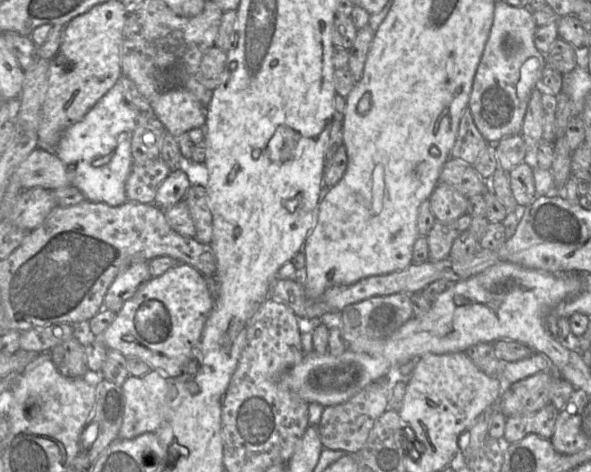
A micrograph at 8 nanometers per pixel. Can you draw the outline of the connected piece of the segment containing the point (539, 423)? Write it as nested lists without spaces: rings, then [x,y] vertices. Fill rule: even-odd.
[[[552,403],[542,409],[506,418],[504,438],[509,443],[515,443],[528,434],[536,434],[545,439],[551,439],[559,410]]]

